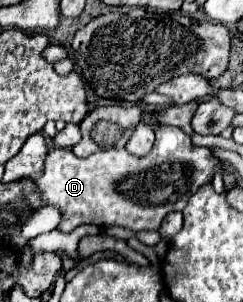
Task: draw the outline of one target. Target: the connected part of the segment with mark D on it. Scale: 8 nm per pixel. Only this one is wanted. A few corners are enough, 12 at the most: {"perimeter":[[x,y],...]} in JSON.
{"perimeter":[[181,128],[153,150],[51,148],[31,208],[153,232],[225,166]]}

